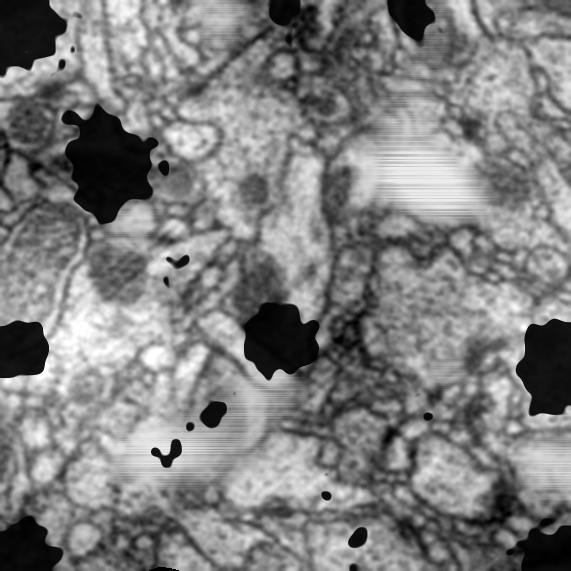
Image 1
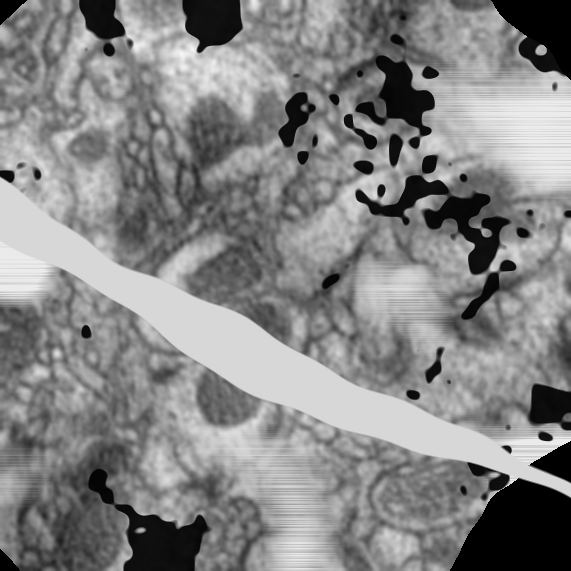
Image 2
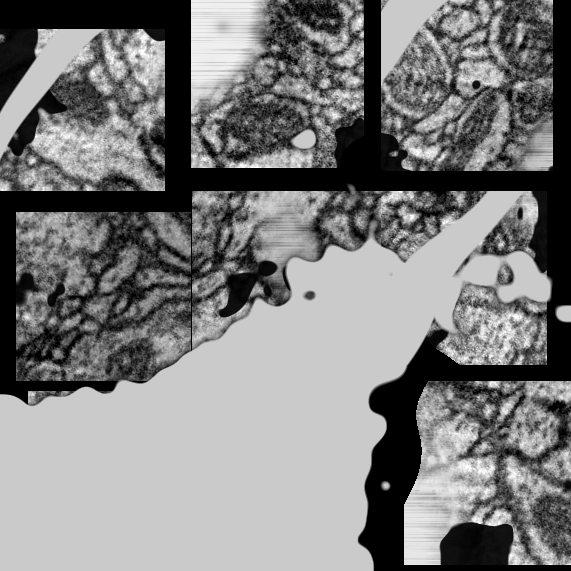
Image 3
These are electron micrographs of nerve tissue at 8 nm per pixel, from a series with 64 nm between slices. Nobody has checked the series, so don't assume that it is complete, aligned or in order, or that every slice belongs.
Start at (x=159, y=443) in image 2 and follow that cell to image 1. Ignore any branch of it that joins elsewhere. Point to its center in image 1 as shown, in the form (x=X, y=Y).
(x=284, y=64)

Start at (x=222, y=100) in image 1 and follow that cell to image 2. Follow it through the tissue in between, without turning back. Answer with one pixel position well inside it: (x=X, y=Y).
(x=220, y=412)

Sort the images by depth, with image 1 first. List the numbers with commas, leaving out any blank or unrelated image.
1, 3, 2

